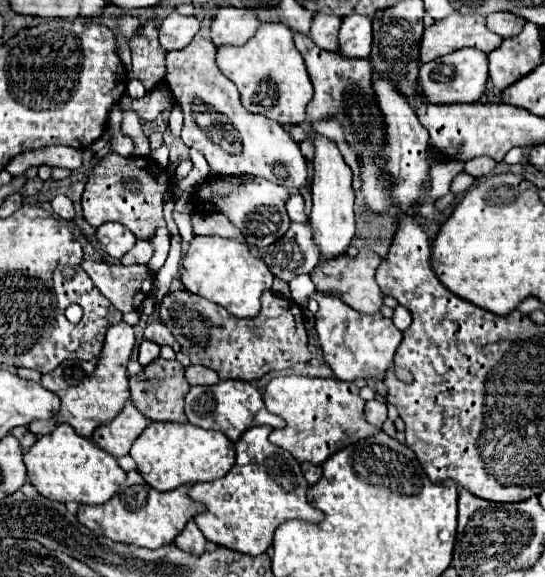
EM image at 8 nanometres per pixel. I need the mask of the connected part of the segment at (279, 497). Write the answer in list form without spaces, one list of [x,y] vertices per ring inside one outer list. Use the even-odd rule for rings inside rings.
[[[260,425],[260,427],[252,427],[252,429],[244,431],[242,437],[234,443],[236,445],[236,463],[230,469],[230,473],[212,483],[194,483],[188,489],[188,497],[192,501],[206,505],[206,511],[194,517],[194,523],[200,527],[204,537],[208,541],[214,541],[216,545],[228,547],[238,553],[246,553],[246,555],[264,553],[272,545],[274,529],[288,519],[300,519],[300,521],[308,521],[308,523],[320,523],[324,519],[324,513],[314,509],[306,501],[308,483],[300,471],[300,463],[288,451],[284,451],[268,441],[270,431],[272,431],[272,427],[268,427],[268,425]]]

